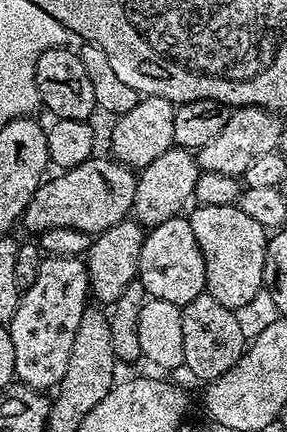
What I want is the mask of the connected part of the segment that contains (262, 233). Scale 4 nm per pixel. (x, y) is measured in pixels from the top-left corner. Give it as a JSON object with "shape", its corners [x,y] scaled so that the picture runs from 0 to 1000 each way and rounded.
{"shape":[[[728,475],[721,479],[676,477],[652,498],[666,530],[679,530],[679,558],[693,558],[693,576],[707,586],[714,606],[714,674],[763,706],[843,715],[895,681],[913,681],[923,655],[923,567],[930,560],[930,528],[902,521],[902,512],[885,512],[861,502],[861,493],[840,488],[836,477],[815,475]]]}

